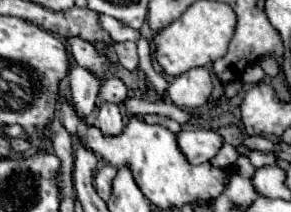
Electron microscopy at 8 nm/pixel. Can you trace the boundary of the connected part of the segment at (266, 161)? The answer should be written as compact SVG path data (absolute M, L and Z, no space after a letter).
M251 151L249 153L249 159L251 159L251 163L259 169L259 167L263 167L263 165L275 165L275 153L261 153L261 151Z

